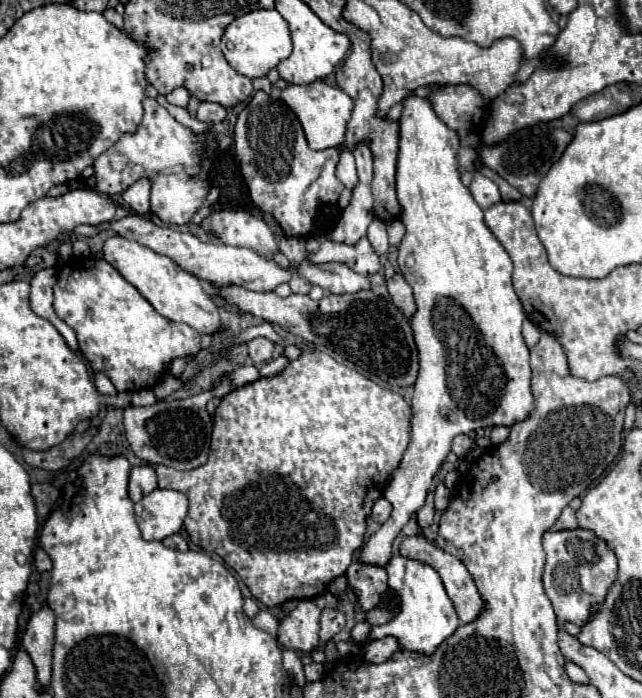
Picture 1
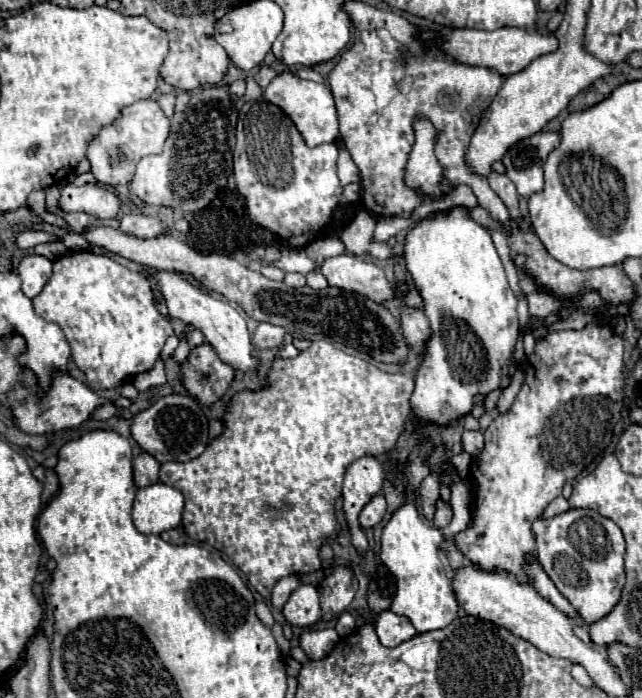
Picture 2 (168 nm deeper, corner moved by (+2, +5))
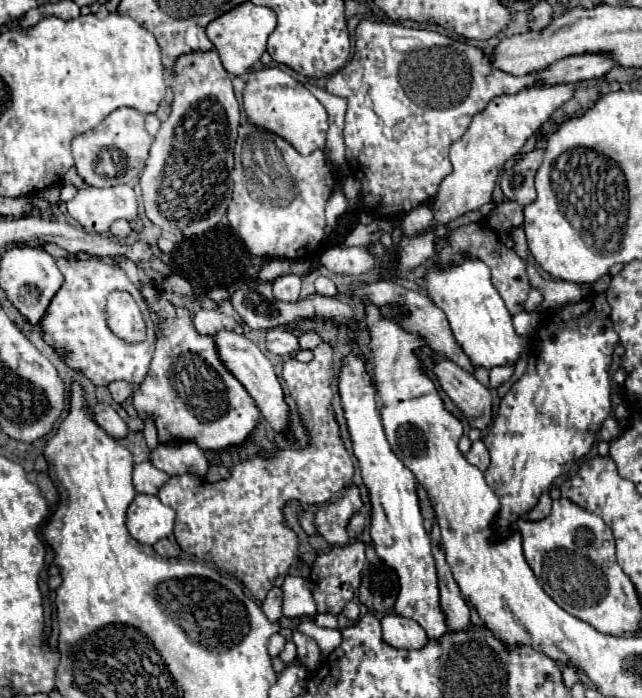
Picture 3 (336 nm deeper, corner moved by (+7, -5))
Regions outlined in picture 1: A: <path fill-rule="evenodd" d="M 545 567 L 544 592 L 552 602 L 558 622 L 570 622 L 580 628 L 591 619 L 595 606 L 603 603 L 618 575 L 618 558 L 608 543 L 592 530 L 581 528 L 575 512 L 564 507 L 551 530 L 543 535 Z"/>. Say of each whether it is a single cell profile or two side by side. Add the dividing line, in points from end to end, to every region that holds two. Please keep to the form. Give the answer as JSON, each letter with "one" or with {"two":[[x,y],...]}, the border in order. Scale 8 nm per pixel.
{"A":{"two":[[578,526],[564,528],[551,530]]}}

